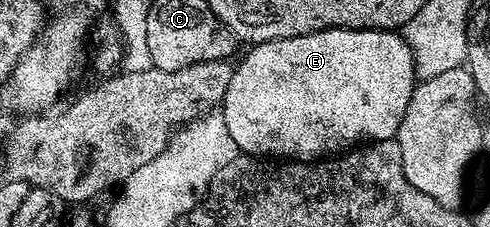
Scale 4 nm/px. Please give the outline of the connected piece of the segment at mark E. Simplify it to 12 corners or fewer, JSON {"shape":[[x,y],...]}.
{"shape":[[397,30],[256,43],[220,104],[239,152],[321,161],[397,136]]}

